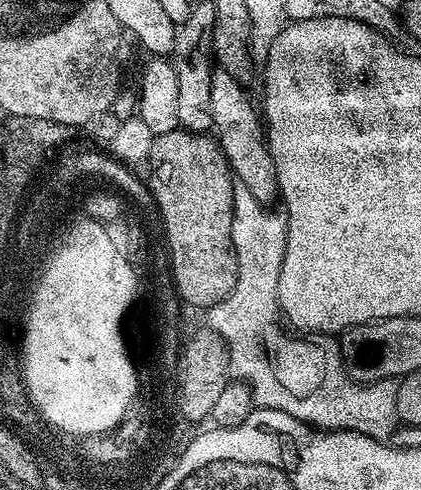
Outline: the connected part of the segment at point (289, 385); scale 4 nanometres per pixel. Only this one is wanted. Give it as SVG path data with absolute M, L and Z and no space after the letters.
M237 186L233 189L233 221L231 222L231 242L235 246L235 254L237 255L237 277L243 278L243 284L257 284L257 344L265 344L267 342L267 350L263 350L263 346L257 346L257 350L261 352L261 356L257 356L257 366L255 366L255 382L248 384L253 392L253 402L256 407L270 408L271 410L283 410L287 414L291 414L297 420L302 420L305 424L313 425L317 430L340 430L343 432L358 432L364 436L370 436L382 442L388 441L389 435L396 428L399 428L397 411L395 410L395 394L397 393L398 381L378 380L370 384L362 384L362 381L354 380L350 376L349 371L345 369L345 363L341 361L340 343L332 335L329 334L294 334L292 331L284 332L281 329L283 325L283 317L277 306L277 287L279 286L279 270L283 266L283 254L285 253L285 226L286 217L280 211L268 212L270 209L253 197L247 189Z

